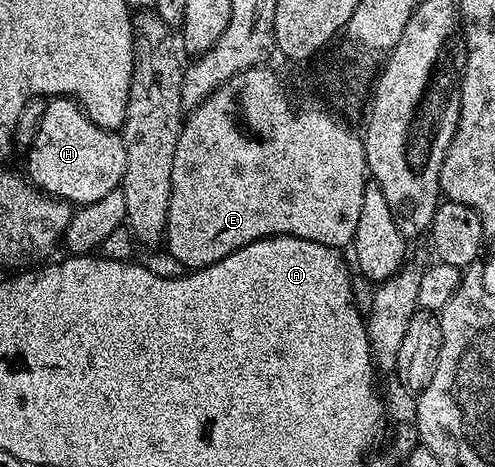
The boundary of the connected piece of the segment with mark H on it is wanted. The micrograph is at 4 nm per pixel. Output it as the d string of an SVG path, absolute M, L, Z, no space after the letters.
M53 97L45 105L48 106L40 117L40 130L37 131L36 138L32 141L32 150L28 153L27 180L41 193L58 197L76 207L100 201L102 195L110 195L110 191L121 188L126 171L123 136L119 132L95 125L70 97Z

